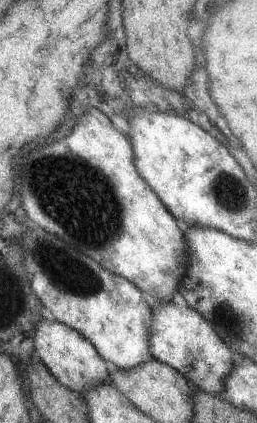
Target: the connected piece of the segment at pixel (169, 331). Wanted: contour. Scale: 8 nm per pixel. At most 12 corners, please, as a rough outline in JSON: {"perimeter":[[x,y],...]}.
{"perimeter":[[155,303],[152,359],[223,392],[234,356],[199,312]]}

